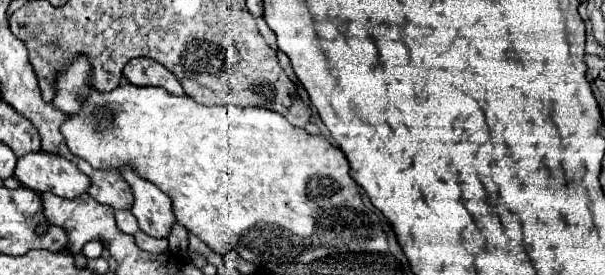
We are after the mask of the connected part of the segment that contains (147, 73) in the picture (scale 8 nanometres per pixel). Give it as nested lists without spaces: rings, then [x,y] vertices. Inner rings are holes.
[[[131,59],[123,69],[123,77],[137,87],[163,87],[171,95],[183,95],[177,77],[153,59]]]

